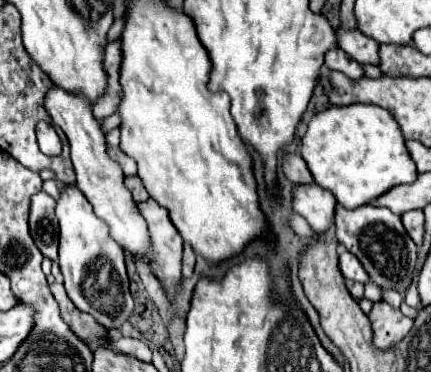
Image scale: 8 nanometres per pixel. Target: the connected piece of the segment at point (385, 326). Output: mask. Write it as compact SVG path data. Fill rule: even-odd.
M383 300L373 305L369 319L373 325L373 343L381 351L395 347L399 339L403 339L413 329L413 321L409 317Z

